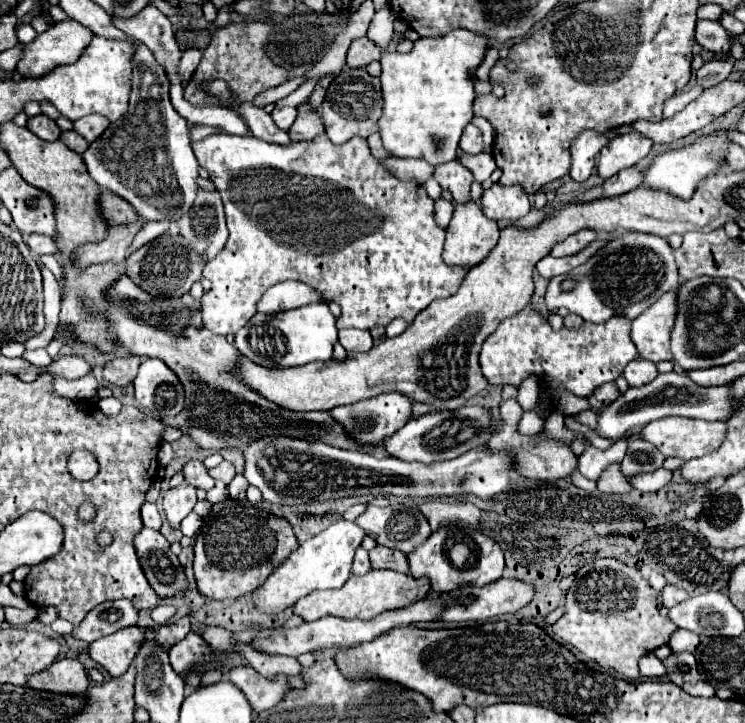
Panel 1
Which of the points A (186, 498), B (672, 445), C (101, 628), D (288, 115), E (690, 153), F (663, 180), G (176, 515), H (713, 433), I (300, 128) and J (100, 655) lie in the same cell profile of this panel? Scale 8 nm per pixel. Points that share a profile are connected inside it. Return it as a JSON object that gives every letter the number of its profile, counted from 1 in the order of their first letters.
{"A":1,"B":2,"C":3,"D":4,"E":5,"F":5,"G":1,"H":2,"I":6,"J":7}

